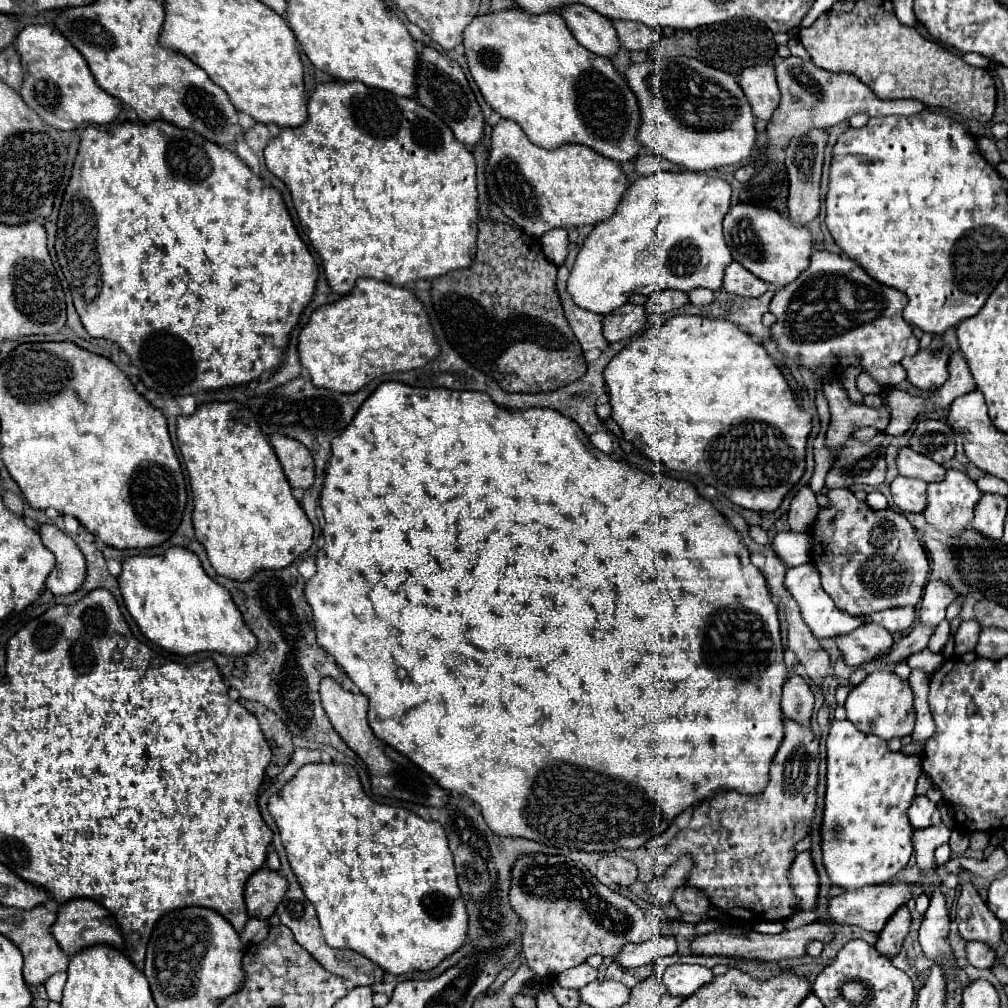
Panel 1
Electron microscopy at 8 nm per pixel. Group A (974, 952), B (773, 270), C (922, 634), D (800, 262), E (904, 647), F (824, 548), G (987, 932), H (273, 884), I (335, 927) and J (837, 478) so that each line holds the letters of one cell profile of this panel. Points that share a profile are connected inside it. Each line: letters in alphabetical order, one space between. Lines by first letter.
A
B D
C E
F
G
H
I
J

